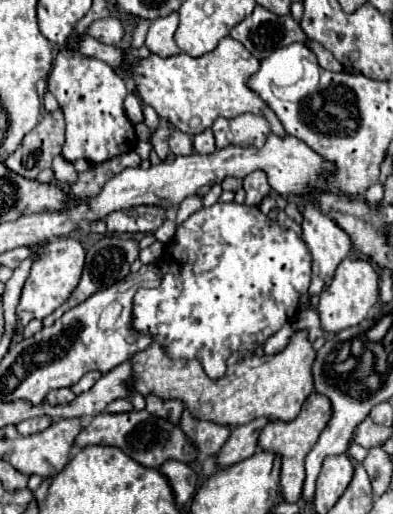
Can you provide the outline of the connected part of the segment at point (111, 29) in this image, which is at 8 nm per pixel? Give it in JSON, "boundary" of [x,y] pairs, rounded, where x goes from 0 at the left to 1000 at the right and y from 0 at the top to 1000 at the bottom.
{"boundary":[[[272,33],[272,37],[252,37],[252,45],[237,45],[221,64],[252,76],[257,84],[293,88],[313,76],[313,49],[298,33]]]}

